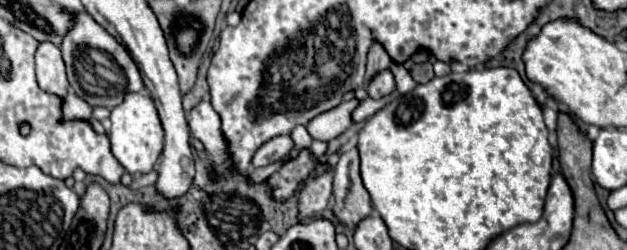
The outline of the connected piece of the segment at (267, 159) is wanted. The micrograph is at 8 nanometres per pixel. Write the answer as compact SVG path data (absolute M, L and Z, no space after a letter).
M281 135L281 137L273 137L273 141L267 141L265 145L261 145L261 149L255 153L253 157L253 165L255 167L265 167L273 161L283 159L293 147L293 139L289 135Z

